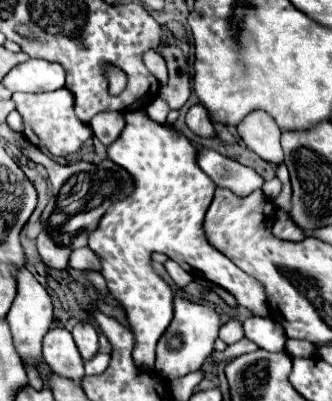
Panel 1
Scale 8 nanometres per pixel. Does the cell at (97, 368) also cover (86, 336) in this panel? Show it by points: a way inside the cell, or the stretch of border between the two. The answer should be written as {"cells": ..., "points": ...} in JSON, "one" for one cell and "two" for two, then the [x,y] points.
{"cells":"two","points":[[85,362],[92,359],[92,357],[95,357],[99,352]]}

